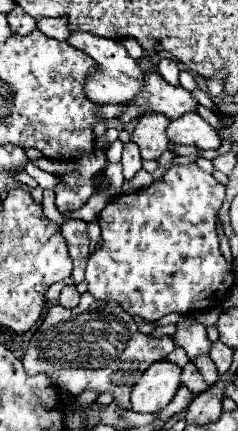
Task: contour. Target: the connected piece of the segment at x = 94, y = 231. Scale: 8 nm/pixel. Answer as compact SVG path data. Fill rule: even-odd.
M91 221L87 223L87 233L90 239L89 252L92 254L96 245L100 240L101 230L98 221Z

